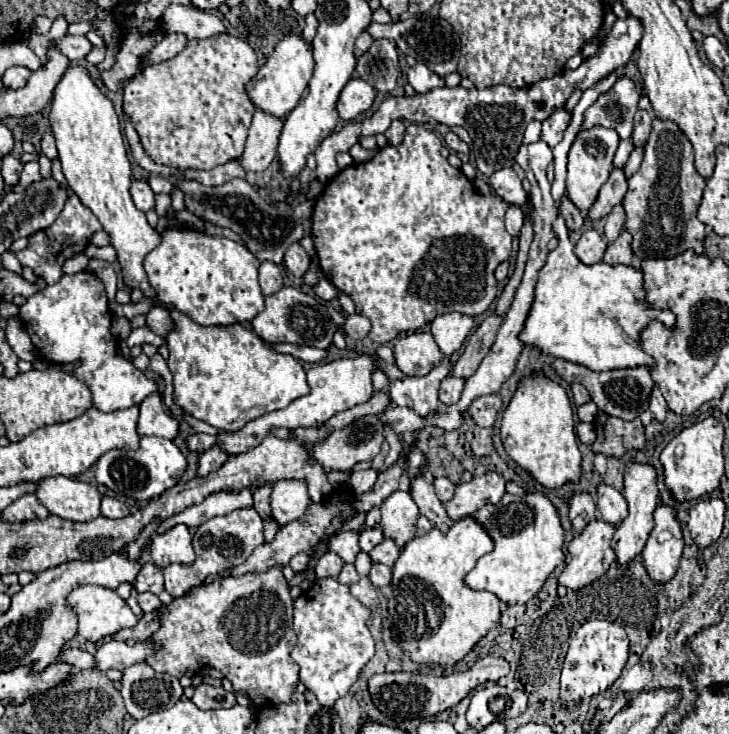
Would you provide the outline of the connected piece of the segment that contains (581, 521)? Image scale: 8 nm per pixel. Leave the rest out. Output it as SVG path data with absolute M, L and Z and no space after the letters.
M578 493L570 499L570 523L572 523L572 531L574 535L582 533L582 529L596 519L596 505L594 499L590 497L590 493Z

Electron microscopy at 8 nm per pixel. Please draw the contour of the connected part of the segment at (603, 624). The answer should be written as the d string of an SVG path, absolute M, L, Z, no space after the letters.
M588 621L572 637L560 675L560 707L604 693L620 677L628 659L628 635L610 621Z

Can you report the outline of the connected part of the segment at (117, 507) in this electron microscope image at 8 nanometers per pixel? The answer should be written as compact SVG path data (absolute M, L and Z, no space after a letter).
M104 497L102 499L102 515L108 519L120 519L120 517L130 515L130 511L122 501L116 501L112 497Z

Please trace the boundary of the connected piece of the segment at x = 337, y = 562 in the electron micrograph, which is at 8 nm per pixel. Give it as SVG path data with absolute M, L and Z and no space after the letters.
M326 551L326 553L318 559L314 571L316 571L316 577L318 577L318 579L322 579L322 577L338 577L342 565L344 565L344 561L342 561L336 553Z

